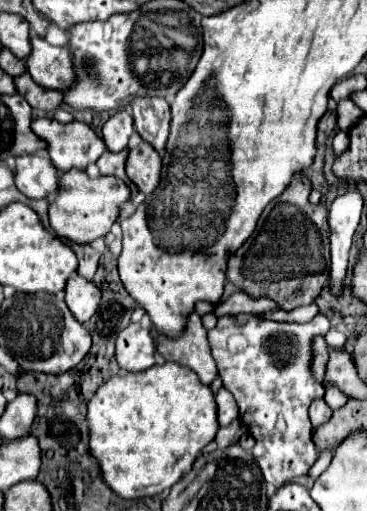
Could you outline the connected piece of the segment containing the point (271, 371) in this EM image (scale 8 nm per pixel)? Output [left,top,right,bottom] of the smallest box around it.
[207,314,331,486]

